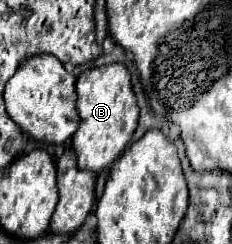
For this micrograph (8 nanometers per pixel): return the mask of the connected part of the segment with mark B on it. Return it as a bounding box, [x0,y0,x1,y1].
[72,63,138,173]

